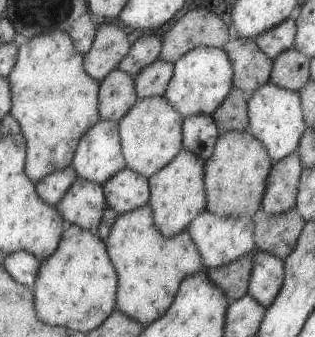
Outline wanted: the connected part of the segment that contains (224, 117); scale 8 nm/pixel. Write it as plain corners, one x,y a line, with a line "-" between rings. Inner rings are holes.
233,86
223,103
212,113
220,132
247,130
249,132
248,99
245,92

